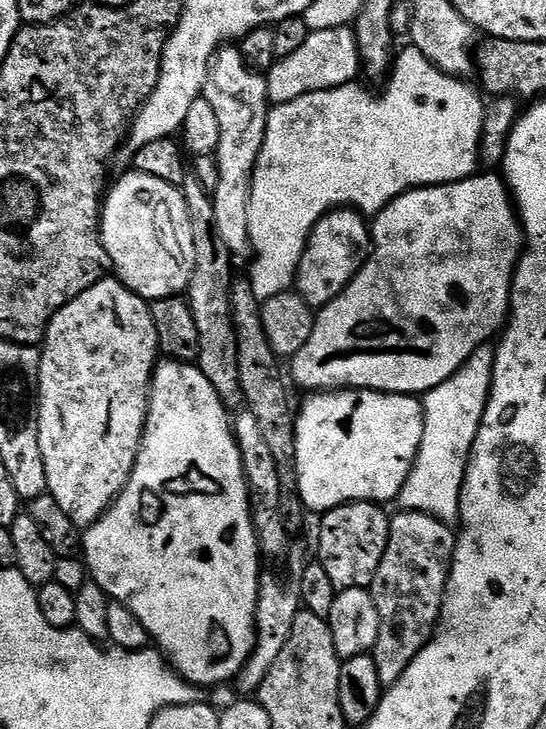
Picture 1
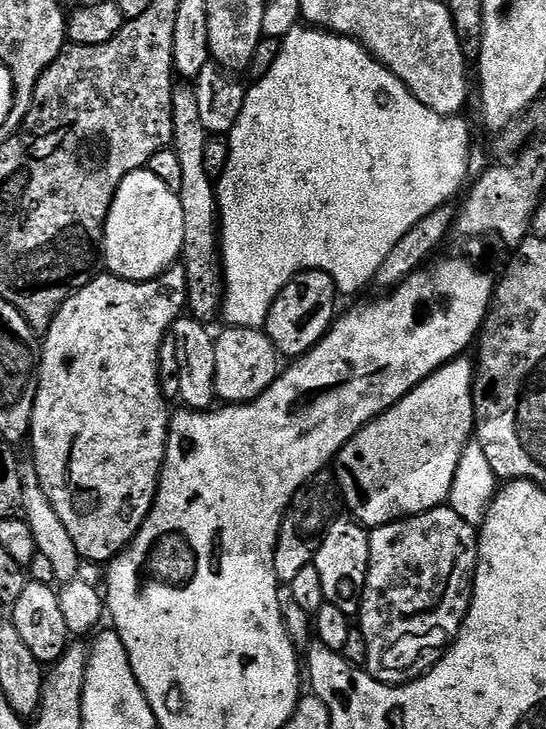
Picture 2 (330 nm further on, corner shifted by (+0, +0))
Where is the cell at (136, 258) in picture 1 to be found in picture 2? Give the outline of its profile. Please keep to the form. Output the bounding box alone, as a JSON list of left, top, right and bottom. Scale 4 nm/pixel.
[103,167,183,280]

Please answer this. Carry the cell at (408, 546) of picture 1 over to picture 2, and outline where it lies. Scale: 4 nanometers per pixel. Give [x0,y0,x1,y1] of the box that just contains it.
[358,506,478,684]

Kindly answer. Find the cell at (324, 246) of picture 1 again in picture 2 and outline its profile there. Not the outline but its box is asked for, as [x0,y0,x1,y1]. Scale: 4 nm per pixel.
[263,270,338,357]

